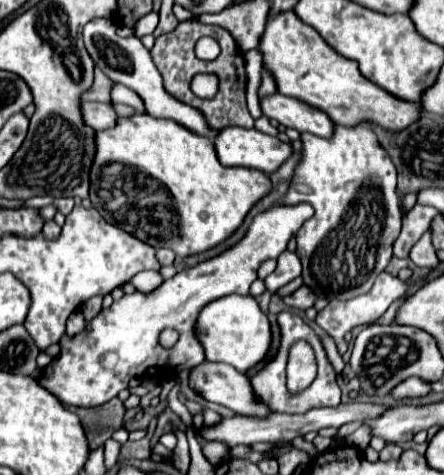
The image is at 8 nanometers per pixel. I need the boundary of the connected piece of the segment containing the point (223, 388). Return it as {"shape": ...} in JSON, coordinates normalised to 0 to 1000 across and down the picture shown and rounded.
{"shape":[[[459,762],[428,779],[428,817],[459,842],[500,851],[532,872],[599,876],[608,863],[581,846],[563,800],[545,783],[527,783],[518,766]]]}

